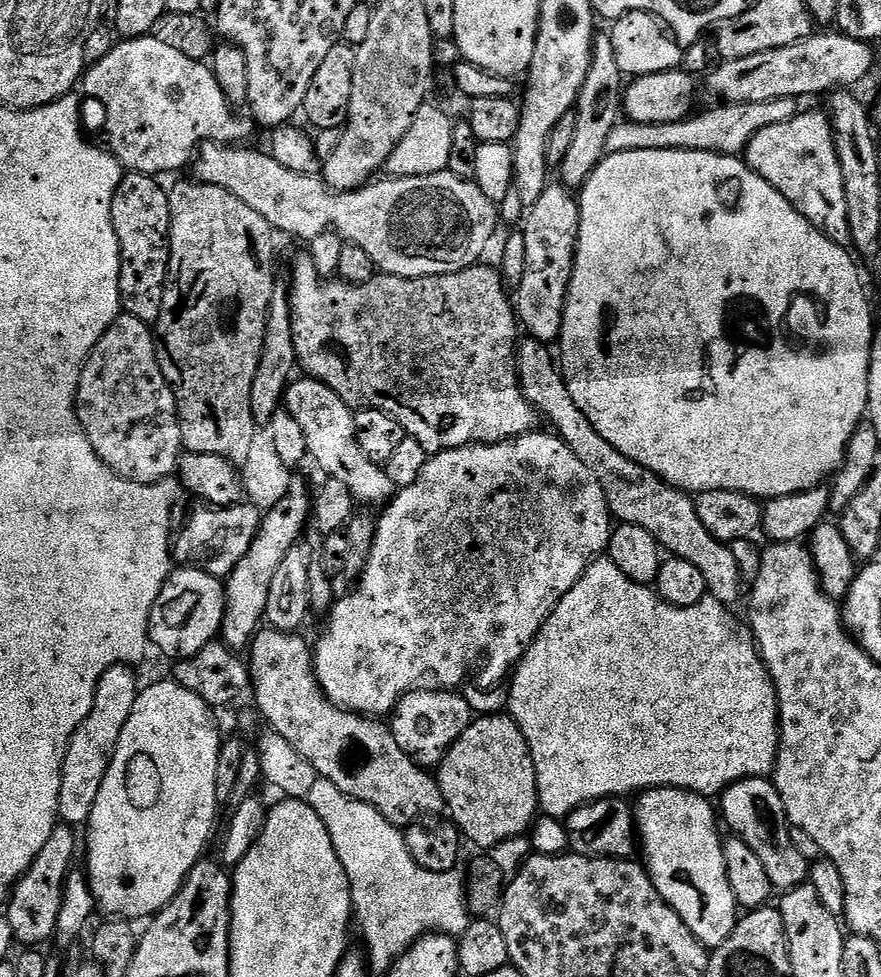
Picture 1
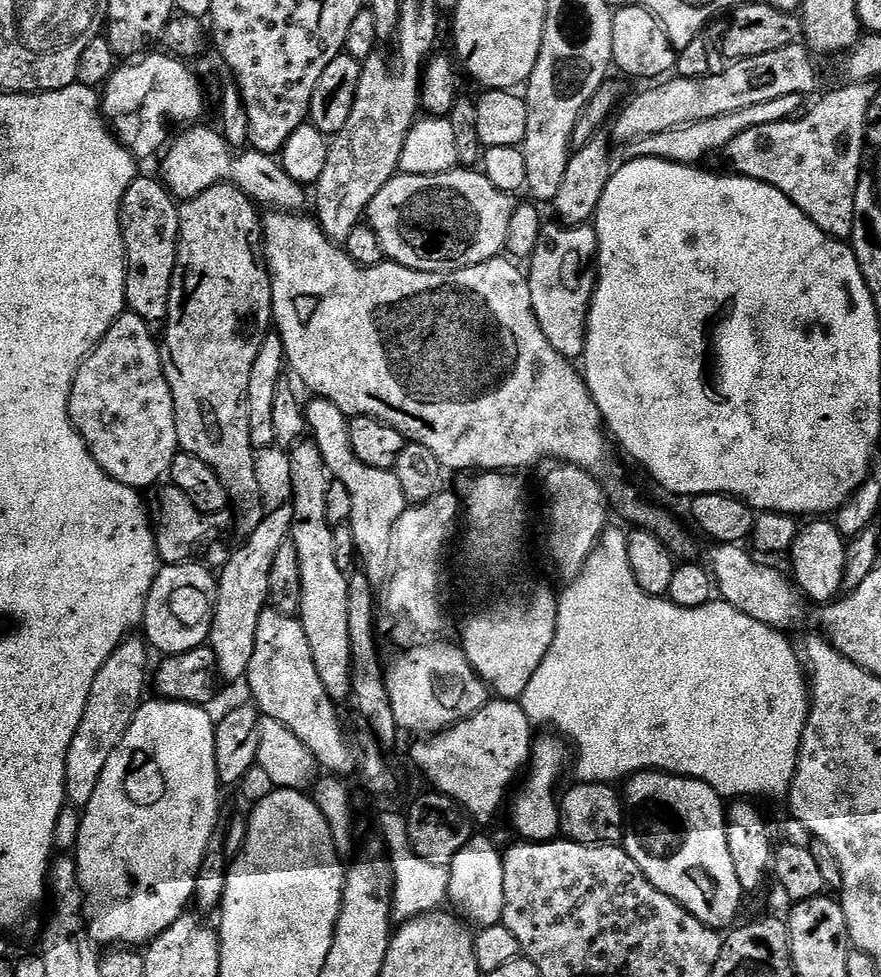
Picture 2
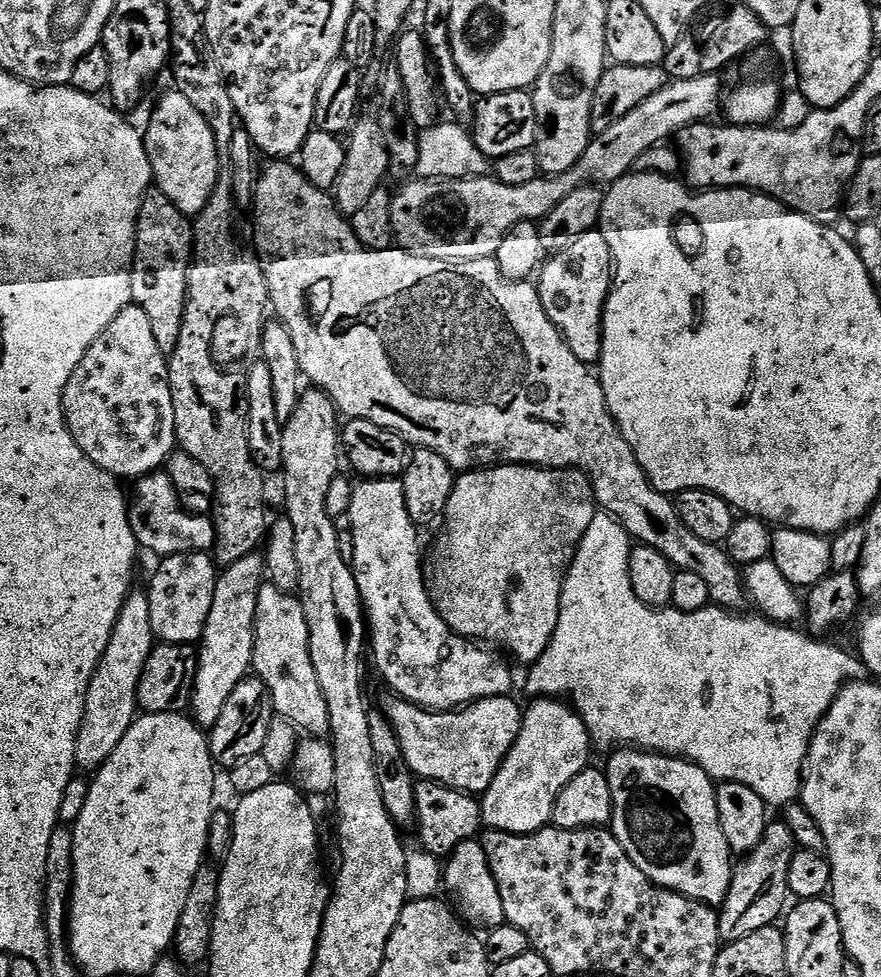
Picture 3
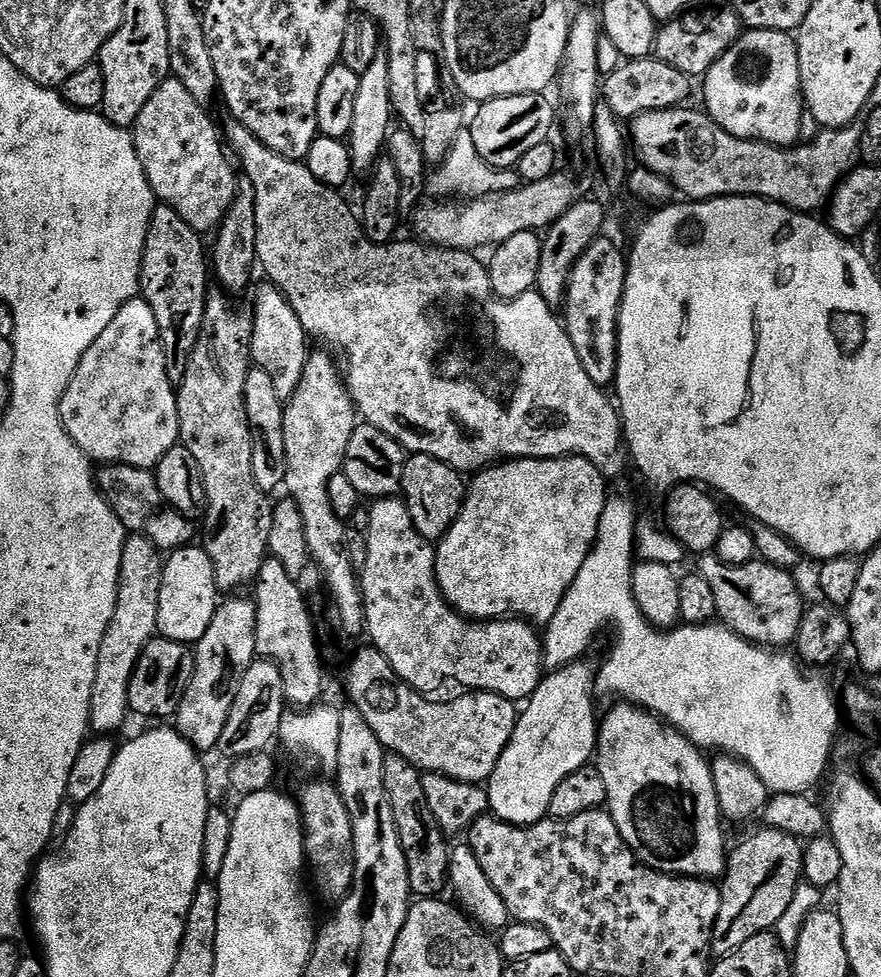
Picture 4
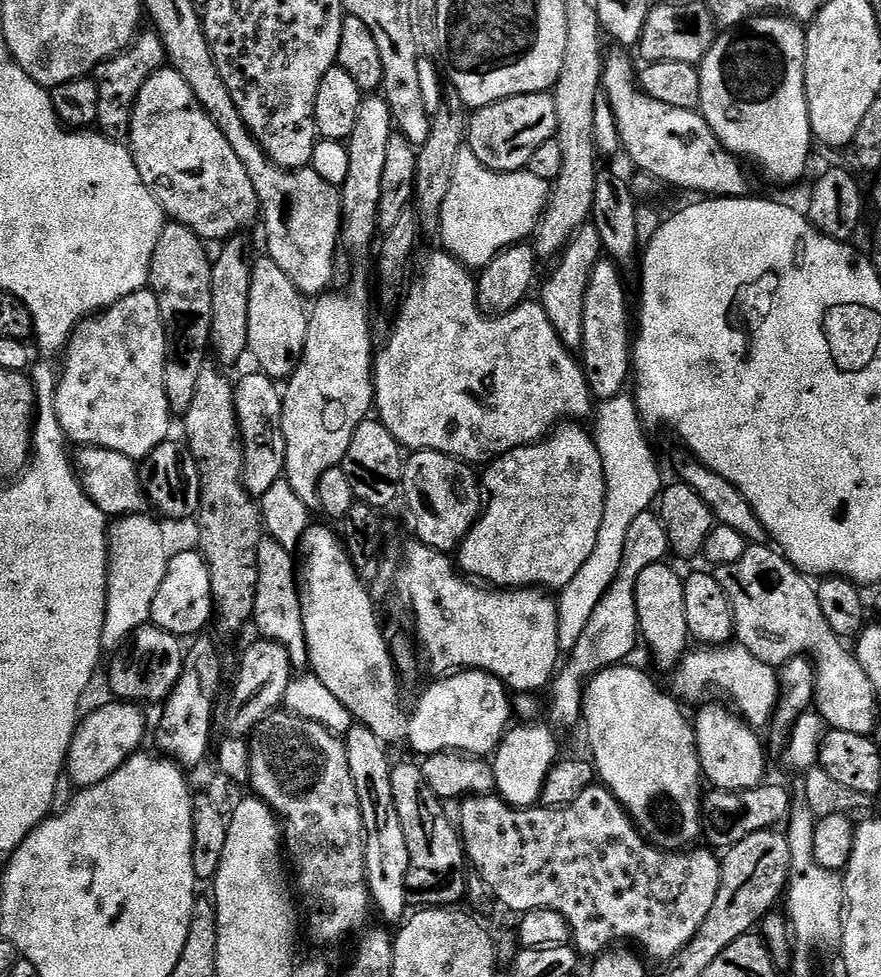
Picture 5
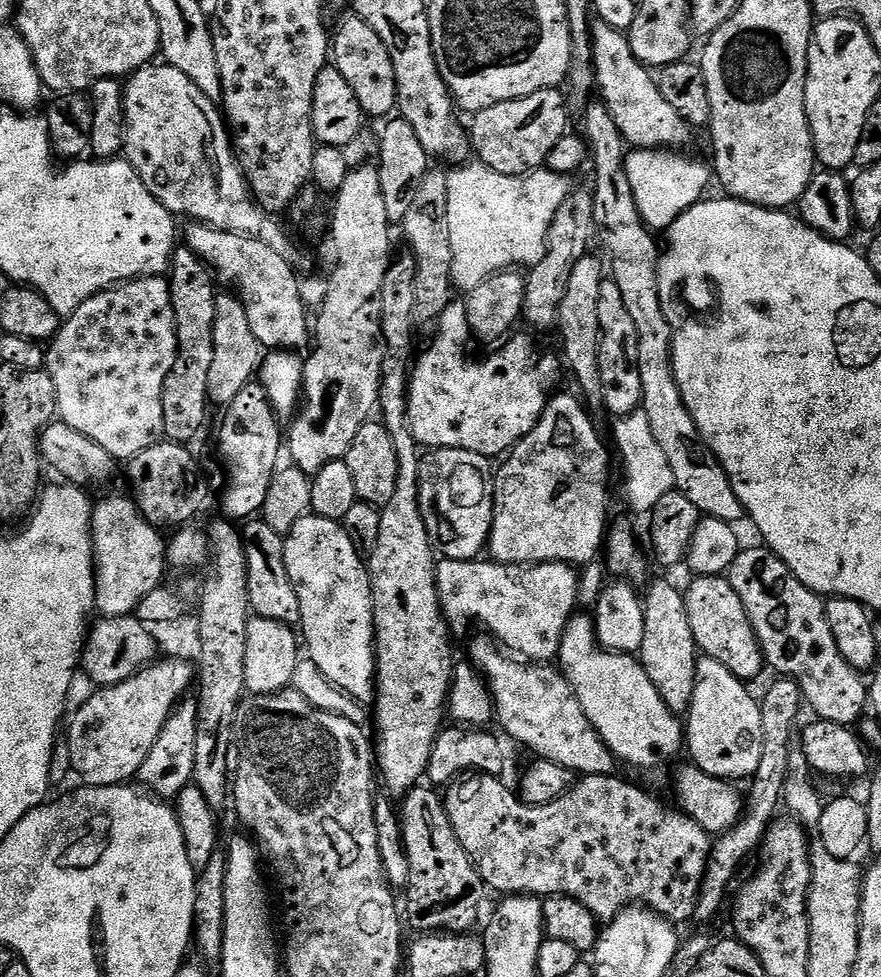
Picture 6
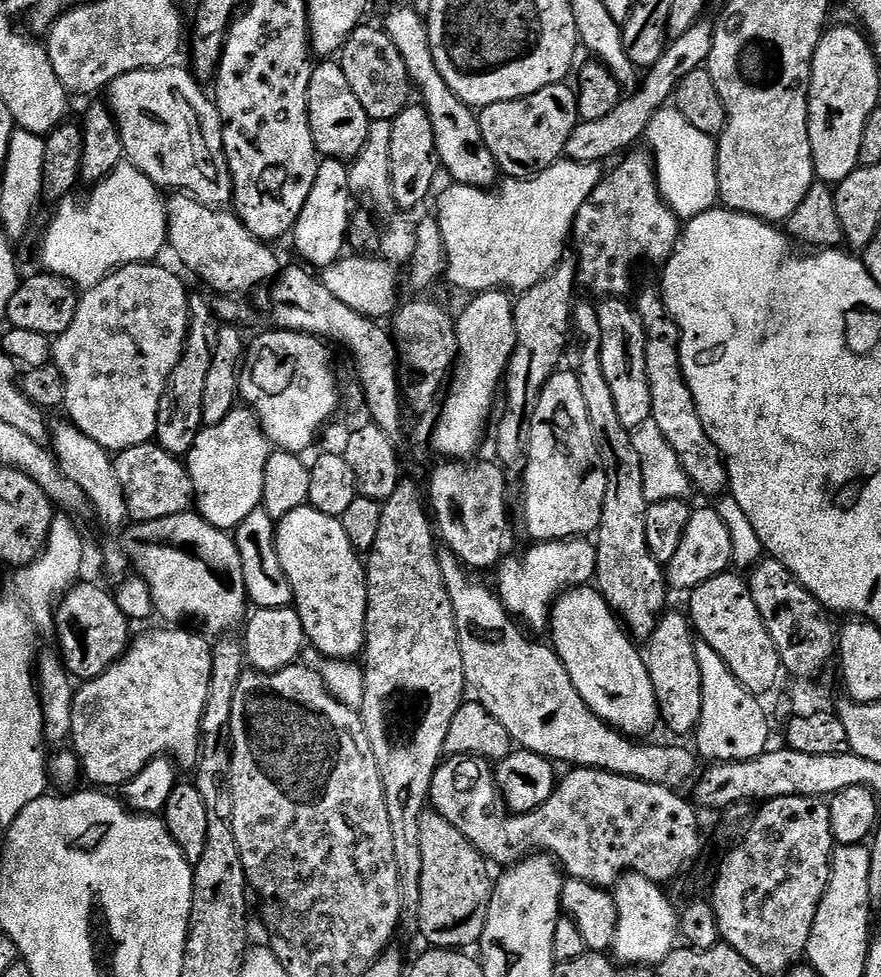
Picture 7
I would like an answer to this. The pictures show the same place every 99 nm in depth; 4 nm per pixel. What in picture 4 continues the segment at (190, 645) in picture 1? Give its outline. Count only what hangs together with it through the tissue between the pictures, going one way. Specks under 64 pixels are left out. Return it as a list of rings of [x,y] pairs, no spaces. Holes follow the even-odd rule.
[[[185,546],[175,549],[172,557],[164,560],[162,586],[158,594],[158,622],[156,631],[163,639],[182,642],[189,646],[200,643],[202,634],[210,630],[210,622],[218,607],[218,589],[214,578],[214,562],[203,547]]]

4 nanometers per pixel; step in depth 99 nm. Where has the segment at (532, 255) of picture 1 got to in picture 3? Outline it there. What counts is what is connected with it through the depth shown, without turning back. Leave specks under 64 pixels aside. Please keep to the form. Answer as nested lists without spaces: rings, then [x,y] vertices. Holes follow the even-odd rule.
[[[598,230],[582,234],[566,250],[549,255],[538,273],[542,306],[560,331],[560,336],[574,350],[574,358],[589,366],[599,365],[604,337],[604,307],[612,289],[614,265],[610,245]]]

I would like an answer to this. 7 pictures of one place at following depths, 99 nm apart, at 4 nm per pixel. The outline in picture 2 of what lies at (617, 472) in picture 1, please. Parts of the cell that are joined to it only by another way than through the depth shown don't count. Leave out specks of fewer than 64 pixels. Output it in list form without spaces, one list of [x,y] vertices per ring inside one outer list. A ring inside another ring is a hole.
[[[716,544],[709,550],[706,564],[718,589],[719,599],[742,610],[742,614],[750,614],[750,618],[766,626],[788,630],[791,624],[796,624],[803,618],[805,597],[797,591],[793,581],[785,573],[784,577],[778,569],[771,568],[768,564],[759,564],[755,560],[757,557],[745,548],[740,544]]]

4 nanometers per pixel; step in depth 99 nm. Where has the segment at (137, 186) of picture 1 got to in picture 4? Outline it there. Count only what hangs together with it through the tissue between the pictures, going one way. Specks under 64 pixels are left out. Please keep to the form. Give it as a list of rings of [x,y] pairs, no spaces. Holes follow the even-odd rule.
[[[160,202],[152,210],[152,221],[146,234],[142,266],[140,267],[139,295],[154,310],[166,354],[168,377],[178,382],[186,374],[192,348],[202,328],[204,302],[210,291],[210,260],[201,233],[192,229],[170,205]]]

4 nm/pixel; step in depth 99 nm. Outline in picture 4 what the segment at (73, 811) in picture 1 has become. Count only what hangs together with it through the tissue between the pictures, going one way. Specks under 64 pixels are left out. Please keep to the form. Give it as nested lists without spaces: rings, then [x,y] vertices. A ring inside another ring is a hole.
[[[139,534],[129,535],[122,550],[122,566],[118,582],[118,598],[114,606],[114,618],[102,638],[102,650],[98,650],[98,670],[94,674],[94,694],[90,694],[90,728],[96,734],[112,734],[130,716],[128,687],[130,678],[138,666],[142,650],[157,635],[158,594],[162,586],[164,560],[161,553]]]

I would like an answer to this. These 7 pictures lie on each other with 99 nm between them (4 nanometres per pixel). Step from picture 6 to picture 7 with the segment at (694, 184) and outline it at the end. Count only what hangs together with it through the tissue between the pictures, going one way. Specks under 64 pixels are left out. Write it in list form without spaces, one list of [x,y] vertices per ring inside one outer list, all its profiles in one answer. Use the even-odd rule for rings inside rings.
[[[665,106],[651,118],[644,140],[651,146],[660,193],[676,216],[690,221],[717,205],[720,192],[715,137],[695,129],[675,106]]]

